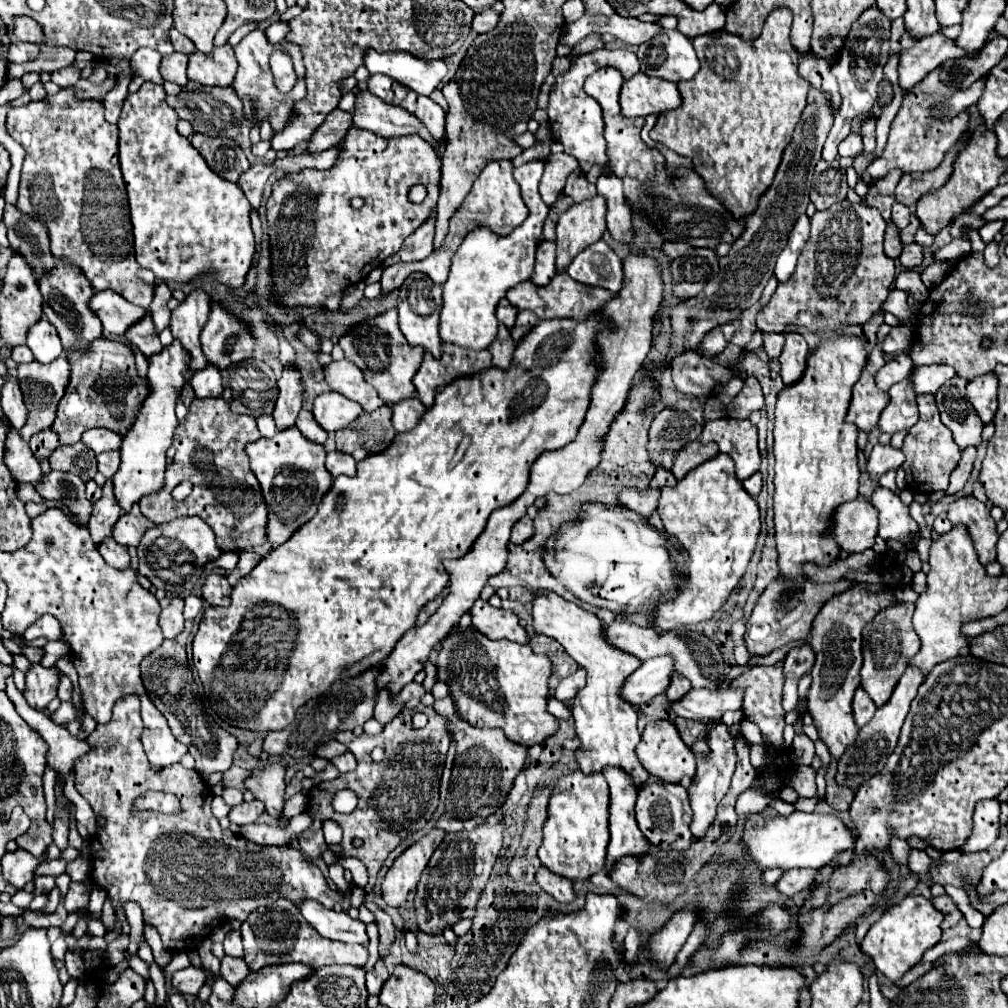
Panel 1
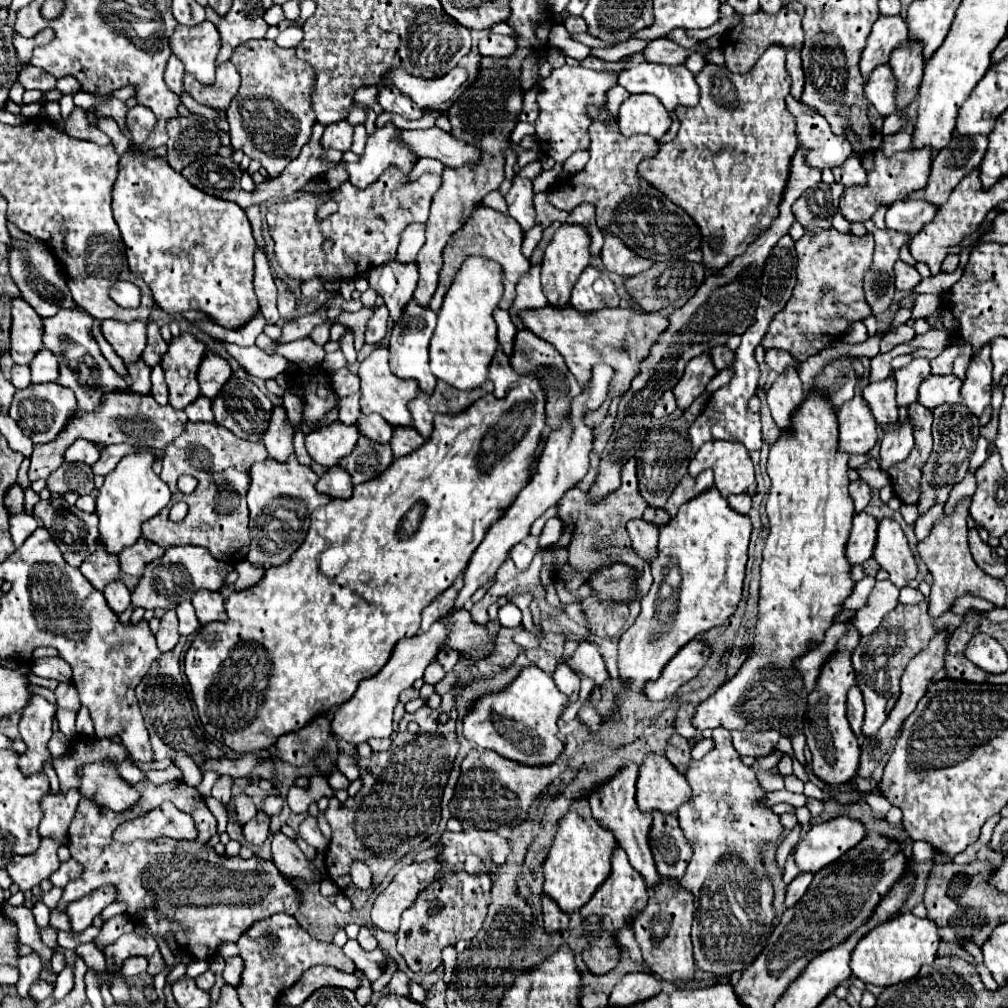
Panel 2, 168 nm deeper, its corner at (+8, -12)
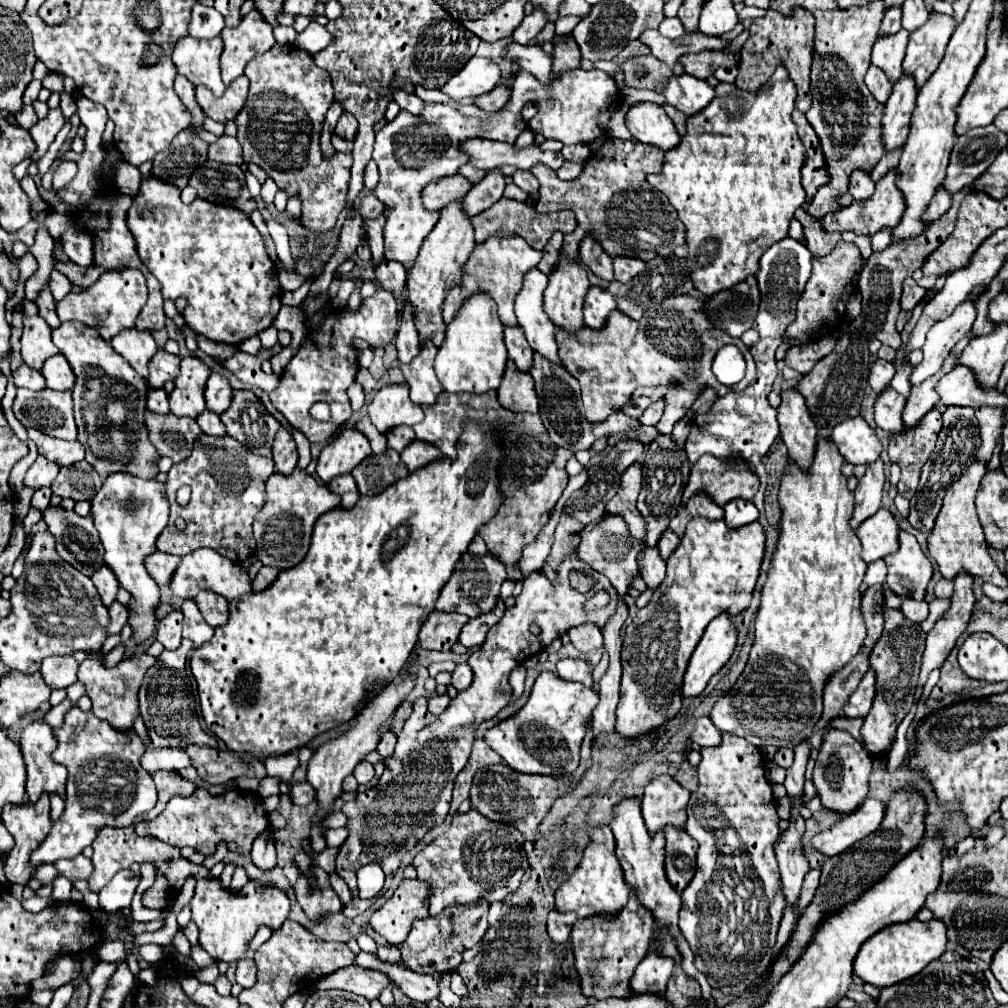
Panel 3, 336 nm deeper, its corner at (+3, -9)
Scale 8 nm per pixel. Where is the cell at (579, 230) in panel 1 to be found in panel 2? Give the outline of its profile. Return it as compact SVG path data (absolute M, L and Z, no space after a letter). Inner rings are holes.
M566 223L556 231L552 243L546 247L544 261L542 261L542 291L552 307L564 309L570 305L570 293L580 273L588 267L588 261L590 261L590 251L588 251L590 243L588 241L590 239L586 237L586 229L582 229L580 225Z

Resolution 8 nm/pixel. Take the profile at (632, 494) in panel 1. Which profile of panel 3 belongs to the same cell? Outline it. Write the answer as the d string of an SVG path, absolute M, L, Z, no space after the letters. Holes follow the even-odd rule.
M643 546L643 554L639 556L639 572L651 590L663 582L665 560L661 558L659 548L651 550L651 546Z

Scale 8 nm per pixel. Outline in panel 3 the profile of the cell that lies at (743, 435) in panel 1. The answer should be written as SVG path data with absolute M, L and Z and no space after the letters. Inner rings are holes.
M705 454L703 458L699 458L693 468L691 468L691 476L689 476L689 482L687 486L683 488L683 504L695 494L695 492L701 492L705 490L719 506L725 506L729 500L733 498L745 498L745 500L751 500L755 496L759 488L759 476L743 462L743 458L735 456L735 458L727 458L727 462L711 456L711 454Z

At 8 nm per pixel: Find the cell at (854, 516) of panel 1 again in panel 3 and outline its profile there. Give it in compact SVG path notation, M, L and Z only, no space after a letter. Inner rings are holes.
M881 508L871 518L867 518L857 528L857 536L863 546L863 552L861 552L863 562L871 564L871 562L895 552L899 546L897 534L899 534L899 526L889 510Z

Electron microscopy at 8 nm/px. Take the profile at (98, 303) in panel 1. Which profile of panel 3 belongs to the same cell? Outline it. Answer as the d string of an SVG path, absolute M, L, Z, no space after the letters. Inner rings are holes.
M137 328L121 330L115 338L111 338L111 346L117 354L121 354L139 376L147 378L147 362L157 352L157 344L151 336L151 332L143 332Z

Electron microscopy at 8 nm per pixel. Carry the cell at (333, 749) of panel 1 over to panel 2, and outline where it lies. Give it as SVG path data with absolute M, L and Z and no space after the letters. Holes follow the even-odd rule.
M340 755L340 757L338 757L338 771L344 773L350 781L356 781L356 779L360 777L358 757L352 757L352 755Z

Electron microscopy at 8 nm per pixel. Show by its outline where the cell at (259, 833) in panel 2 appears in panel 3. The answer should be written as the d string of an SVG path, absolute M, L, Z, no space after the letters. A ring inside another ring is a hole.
M255 838L251 856L253 856L253 862L261 870L271 870L275 866L275 858L277 858L277 850L275 850L275 844L271 842L271 838Z

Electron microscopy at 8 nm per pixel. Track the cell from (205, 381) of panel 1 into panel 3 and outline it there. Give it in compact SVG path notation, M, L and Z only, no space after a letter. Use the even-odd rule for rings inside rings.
M205 410L203 414L199 414L197 424L201 426L201 430L203 430L205 434L215 434L215 436L225 434L225 426L223 426L221 418L219 418L217 414L211 414L209 410Z

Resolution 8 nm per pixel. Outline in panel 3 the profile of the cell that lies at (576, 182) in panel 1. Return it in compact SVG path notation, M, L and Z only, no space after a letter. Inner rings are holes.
M587 234L587 238L583 238L581 246L579 246L579 256L581 260L603 280L613 280L613 268L611 268L611 256L603 250L603 246L599 246L599 242L595 242L595 238L591 238L591 234Z

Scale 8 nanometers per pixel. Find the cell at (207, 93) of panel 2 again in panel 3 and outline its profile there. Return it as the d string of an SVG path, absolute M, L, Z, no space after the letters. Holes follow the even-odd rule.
M239 76L235 78L235 82L231 82L231 86L225 88L225 94L221 98L215 98L211 90L207 90L205 86L197 86L195 94L197 94L199 106L209 118L217 122L225 122L225 120L233 120L235 114L243 108L247 90L249 90L249 78Z

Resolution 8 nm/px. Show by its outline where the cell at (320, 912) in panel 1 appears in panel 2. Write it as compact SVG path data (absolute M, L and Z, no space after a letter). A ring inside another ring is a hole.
M348 941L342 947L342 951L356 963L356 969L362 971L372 983L382 975L382 971L388 965L388 957L380 949L374 949L368 953L358 945L358 941Z

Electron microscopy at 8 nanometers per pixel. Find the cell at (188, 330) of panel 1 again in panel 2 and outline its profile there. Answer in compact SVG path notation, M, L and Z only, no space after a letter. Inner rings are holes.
M190 333L174 337L168 345L168 353L162 359L162 369L168 383L170 405L174 409L188 407L200 393L196 371L206 355L204 345Z

